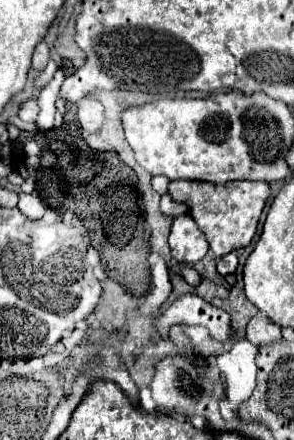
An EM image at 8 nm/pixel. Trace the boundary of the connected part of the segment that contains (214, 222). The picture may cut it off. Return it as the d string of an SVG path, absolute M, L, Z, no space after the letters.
M180 179L170 183L168 193L176 201L186 201L190 205L190 215L196 217L198 227L206 233L206 239L210 243L210 255L222 257L234 249L246 247L252 241L270 187L262 181L230 181L224 185L214 185Z

